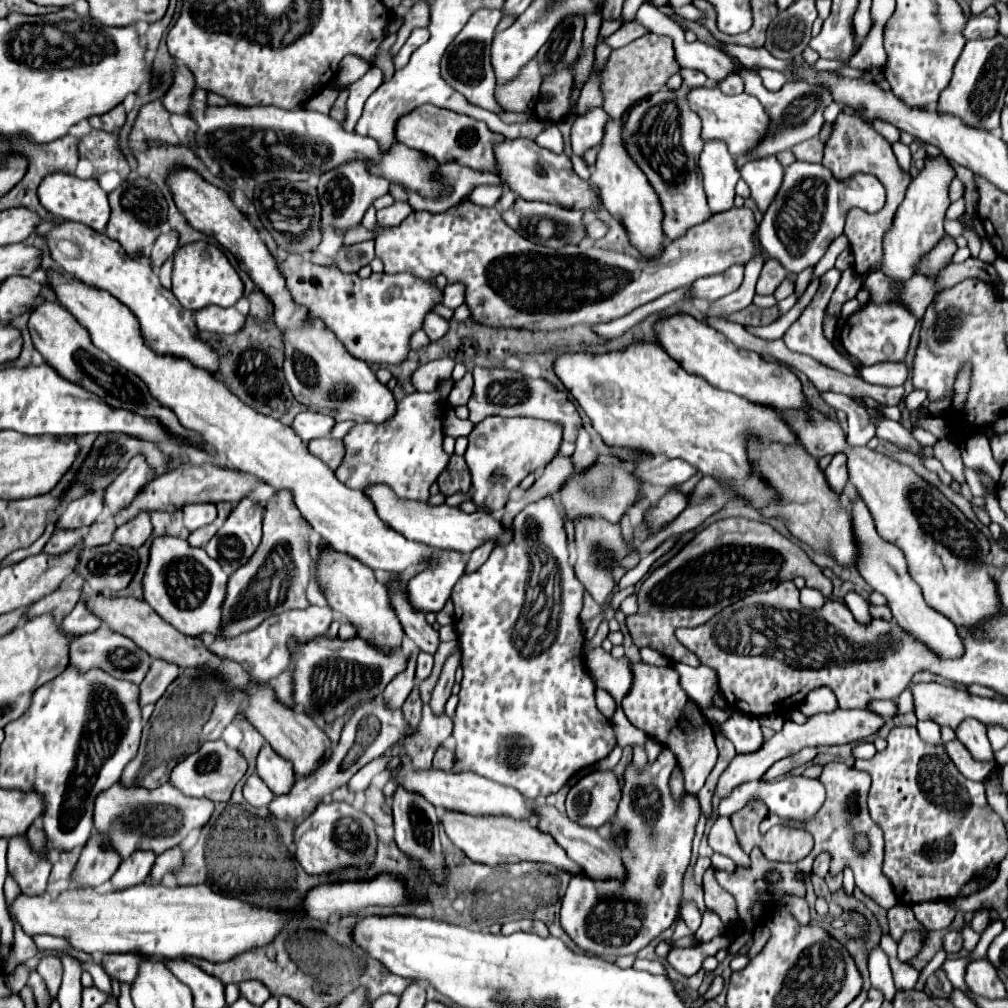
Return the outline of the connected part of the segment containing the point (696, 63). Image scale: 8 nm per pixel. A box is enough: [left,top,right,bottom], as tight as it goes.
[674,28,740,84]

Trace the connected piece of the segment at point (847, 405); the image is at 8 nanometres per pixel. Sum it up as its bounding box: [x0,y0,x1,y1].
[822,394,876,446]

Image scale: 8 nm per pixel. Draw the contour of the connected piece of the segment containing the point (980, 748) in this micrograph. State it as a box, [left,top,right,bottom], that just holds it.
[954,718,992,760]

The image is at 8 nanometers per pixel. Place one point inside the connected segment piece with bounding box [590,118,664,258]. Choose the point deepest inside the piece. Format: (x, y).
(625, 191)

